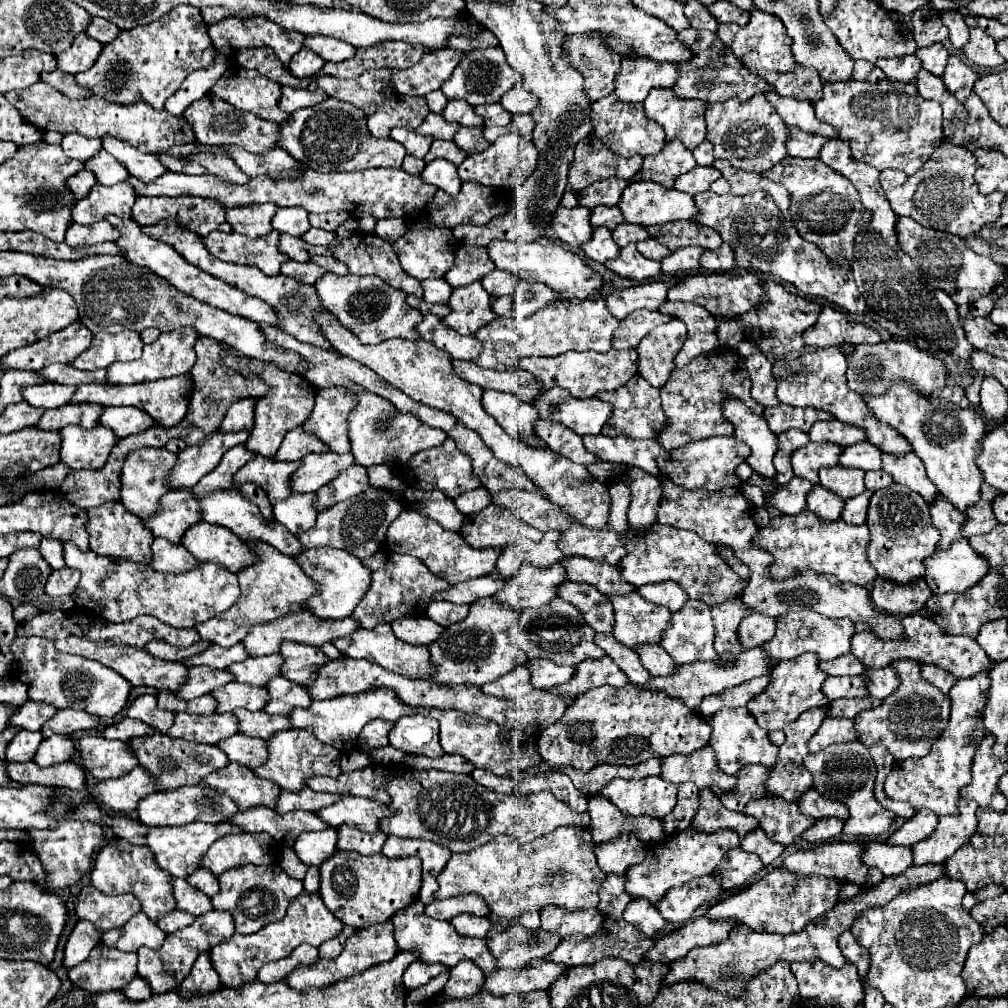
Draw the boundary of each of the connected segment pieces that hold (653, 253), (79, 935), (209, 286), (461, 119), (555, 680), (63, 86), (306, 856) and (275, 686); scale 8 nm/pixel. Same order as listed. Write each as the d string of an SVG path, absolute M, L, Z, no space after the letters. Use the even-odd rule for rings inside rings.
M648 239L648 241L642 241L638 243L638 251L648 257L648 259L656 259L656 261L662 261L666 255L670 255L670 249L660 245L656 239Z
M78 921L78 925L74 927L74 931L65 945L64 969L70 969L70 967L82 963L100 941L102 941L102 933L96 931L94 923Z
M106 217L120 233L122 237L116 241L116 245L124 251L124 257L140 267L150 269L156 275L164 275L166 281L170 281L174 287L178 287L180 291L186 291L188 295L194 295L194 299L202 301L202 303L210 303L212 307L218 307L222 311L228 311L232 315L256 321L256 323L266 323L266 325L276 325L278 323L278 313L274 311L274 307L270 307L268 303L262 303L262 299L254 299L250 295L246 295L244 291L238 291L238 287L230 287L228 283L222 283L218 277L212 277L208 273L202 273L198 267L186 263L186 259L182 259L182 255L176 253L174 247L156 241L148 235L144 235L140 231L140 225L134 219L120 219L120 217Z
M458 99L458 101L448 101L448 105L442 111L442 117L446 121L456 121L464 127L480 127L482 125L482 117L474 113L474 107L470 107L470 103Z
M534 659L528 661L532 671L532 685L536 689L552 689L556 685L564 685L574 677L576 667L562 667L552 663L550 659Z
M52 71L52 73L42 73L40 75L44 83L50 83L52 87L56 87L58 91L62 91L64 95L72 97L72 99L86 99L92 95L92 91L88 87L82 87L76 83L74 75L68 75L68 73L62 73L62 71Z
M336 829L308 831L296 839L294 851L304 865L316 865L318 867L336 851L336 841L338 841Z
M282 675L270 679L266 689L270 693L270 703L264 707L264 711L270 715L286 717L286 715L290 715L290 711L294 711L294 707L310 707L310 703L312 703L306 687L292 683Z

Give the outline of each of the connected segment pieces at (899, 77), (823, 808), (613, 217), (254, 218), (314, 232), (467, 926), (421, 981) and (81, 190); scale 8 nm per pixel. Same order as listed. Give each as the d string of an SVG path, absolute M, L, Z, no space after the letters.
M906 55L898 59L878 59L876 63L888 81L914 81L920 71L920 59L916 55Z
M814 787L802 795L802 799L798 801L798 807L800 807L802 815L808 815L812 819L836 817L840 821L846 821L846 815L848 815L844 803L818 795L818 791L814 791Z
M598 205L592 209L592 217L590 223L592 227L606 227L606 229L614 229L616 225L620 225L622 219L622 211L618 211L618 207L606 207L606 205Z
M274 203L232 207L232 209L226 209L226 221L240 235L262 237L262 235L266 235L272 229L270 221L272 221L276 209L278 207Z
M312 227L308 233L302 235L302 239L304 239L306 243L310 243L310 245L330 245L334 237L336 237L336 233L332 233L332 231L322 231L322 229L314 229L314 227Z
M456 915L452 921L450 921L456 929L458 935L464 935L464 937L486 937L492 923L488 917L474 917L474 915Z
M414 961L406 971L404 971L404 987L416 989L420 985L426 985L430 979L438 977L440 973L446 973L448 967L442 967L442 963L422 963L422 961Z
M82 169L82 171L78 171L78 175L72 175L70 177L70 181L66 183L66 187L70 187L70 191L74 193L76 199L82 199L82 197L88 195L88 191L92 189L94 183L96 183L94 175L90 171Z

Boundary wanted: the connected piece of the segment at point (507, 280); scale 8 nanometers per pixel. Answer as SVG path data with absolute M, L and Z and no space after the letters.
M500 269L490 271L490 273L482 279L484 289L486 289L492 297L502 297L502 295L514 293L516 283L518 283L518 279L514 279L514 275L506 273L506 271L500 271Z

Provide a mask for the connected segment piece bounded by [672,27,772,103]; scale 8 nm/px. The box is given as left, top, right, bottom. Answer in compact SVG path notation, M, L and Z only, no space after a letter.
M688 27L684 31L678 33L680 41L692 49L694 59L688 61L686 65L678 65L682 75L676 81L676 85L672 87L674 93L678 97L686 97L686 99L702 99L706 103L720 103L720 101L728 101L728 99L738 99L738 101L746 101L756 93L762 91L772 91L770 83L766 83L762 77L758 77L756 73L748 71L740 59L718 39L716 33L710 31L698 31L694 27Z

